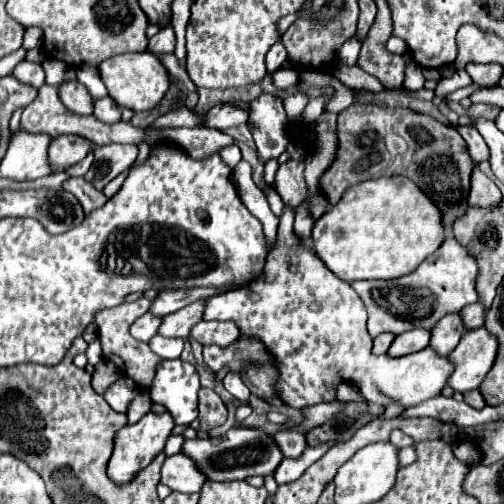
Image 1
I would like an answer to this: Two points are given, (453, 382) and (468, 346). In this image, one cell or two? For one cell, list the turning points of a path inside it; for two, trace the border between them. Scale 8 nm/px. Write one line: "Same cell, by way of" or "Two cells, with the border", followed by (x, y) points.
Same cell, by way of (467, 365)

